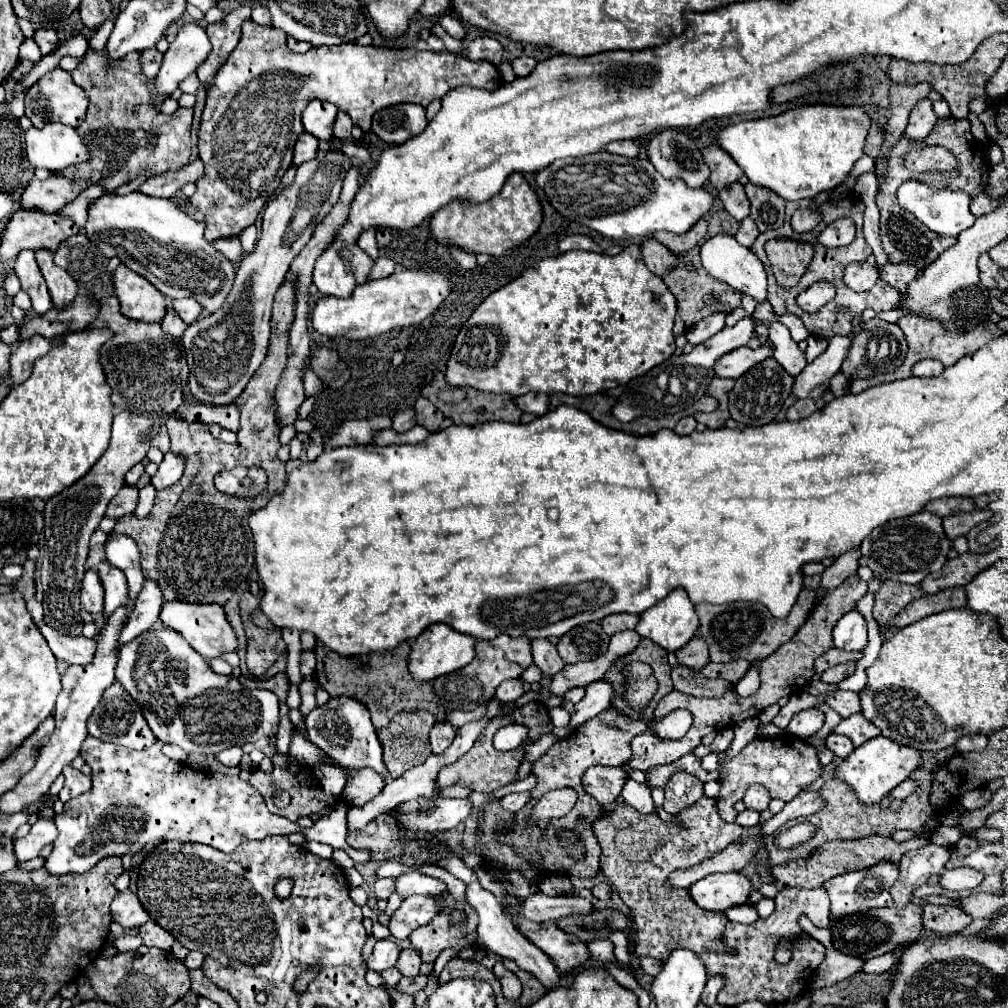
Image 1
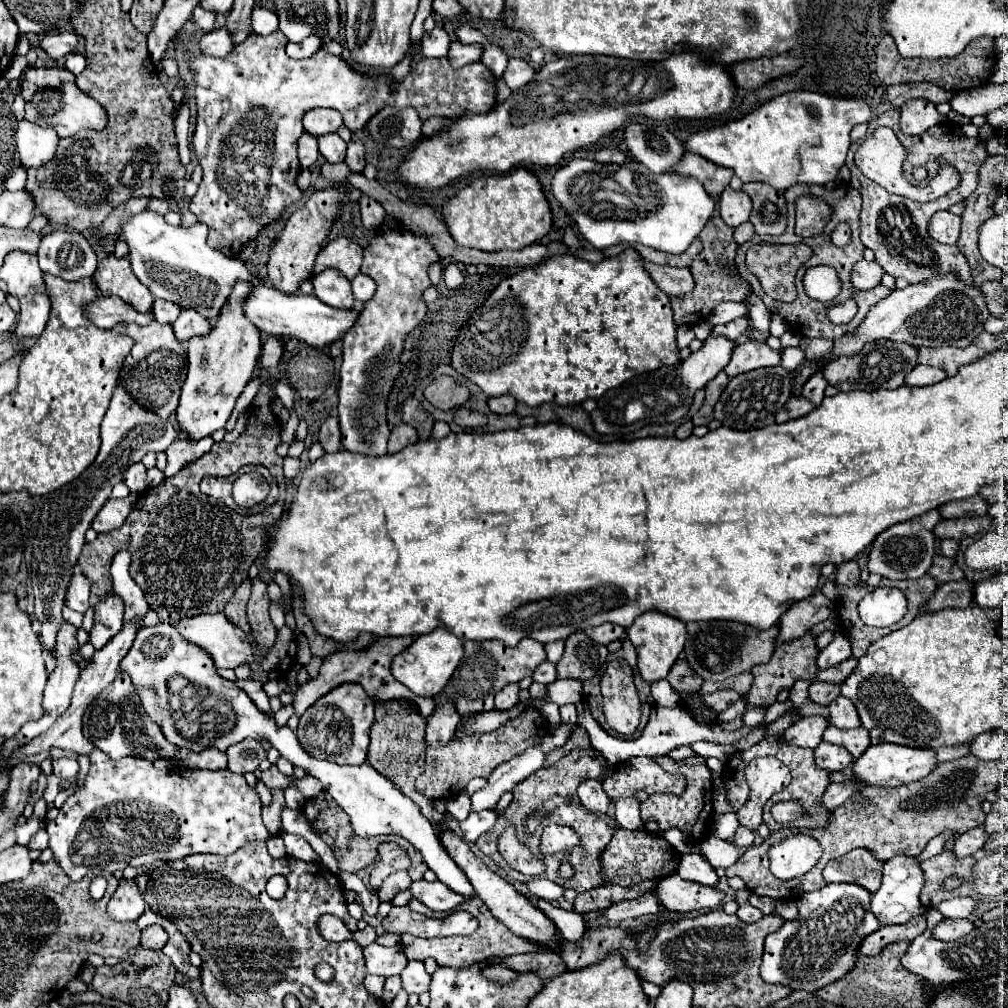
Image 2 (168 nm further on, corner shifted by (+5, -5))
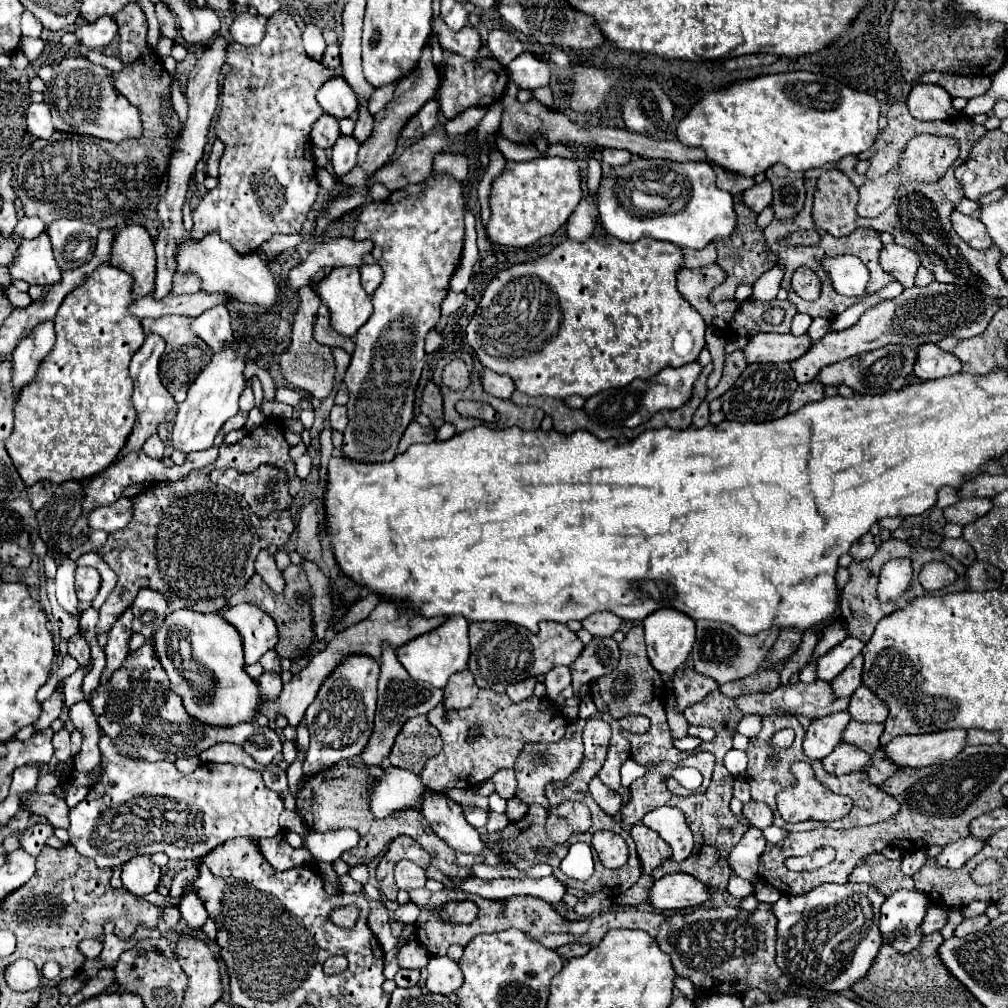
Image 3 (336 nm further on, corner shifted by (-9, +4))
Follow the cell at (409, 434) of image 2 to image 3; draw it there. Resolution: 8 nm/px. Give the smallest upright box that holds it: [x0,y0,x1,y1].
[398,420,436,452]

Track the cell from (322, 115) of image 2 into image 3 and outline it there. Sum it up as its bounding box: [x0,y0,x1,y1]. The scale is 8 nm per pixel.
[316,76,358,120]

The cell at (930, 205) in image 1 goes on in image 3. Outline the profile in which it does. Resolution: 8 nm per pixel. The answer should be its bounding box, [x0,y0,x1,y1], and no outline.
[952,210,992,250]

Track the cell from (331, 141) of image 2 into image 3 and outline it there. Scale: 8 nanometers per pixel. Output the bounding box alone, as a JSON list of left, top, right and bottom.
[332,134,360,176]

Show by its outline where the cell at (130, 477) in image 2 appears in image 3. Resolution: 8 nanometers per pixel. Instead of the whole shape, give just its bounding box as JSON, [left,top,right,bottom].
[142,436,164,460]

